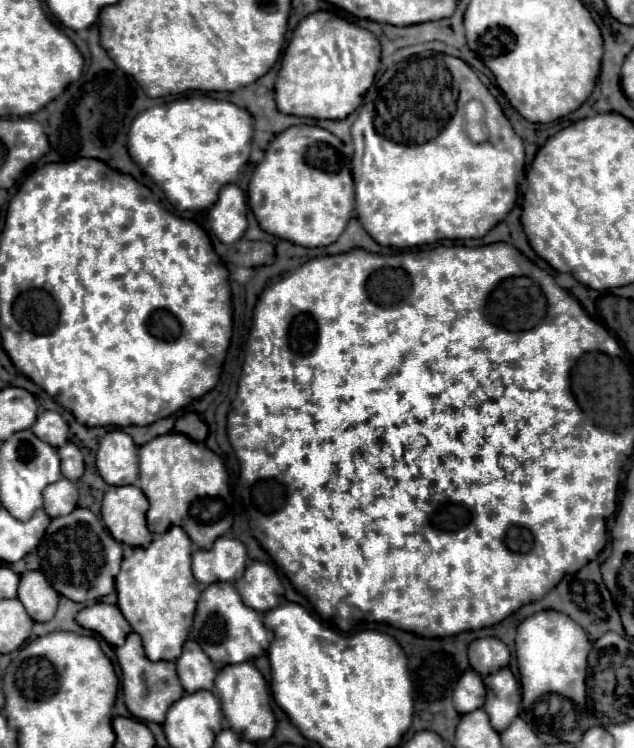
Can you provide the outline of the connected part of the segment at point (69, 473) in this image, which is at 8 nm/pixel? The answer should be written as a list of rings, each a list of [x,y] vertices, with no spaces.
[[[65,443],[57,449],[57,455],[61,459],[61,473],[63,477],[77,481],[83,475],[83,453],[75,443]]]

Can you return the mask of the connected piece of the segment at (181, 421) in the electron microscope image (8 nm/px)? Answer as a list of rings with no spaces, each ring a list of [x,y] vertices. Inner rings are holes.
[[[185,413],[185,415],[181,415],[175,421],[175,431],[183,433],[189,439],[195,439],[195,441],[205,441],[205,437],[207,437],[207,425],[205,425],[203,417],[197,415],[197,413]]]

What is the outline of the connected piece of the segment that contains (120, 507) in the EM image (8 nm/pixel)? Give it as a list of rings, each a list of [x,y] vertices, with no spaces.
[[[109,487],[103,497],[101,517],[117,541],[131,547],[147,547],[153,539],[145,523],[147,507],[147,497],[139,487]]]

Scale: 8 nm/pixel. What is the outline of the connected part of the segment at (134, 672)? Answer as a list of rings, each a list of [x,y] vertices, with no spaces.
[[[129,633],[125,645],[117,647],[115,651],[121,673],[123,673],[123,695],[125,695],[125,705],[133,717],[139,721],[153,721],[153,723],[163,723],[167,709],[171,703],[179,701],[183,697],[183,687],[179,683],[179,677],[175,673],[175,663],[173,661],[149,661],[145,657],[141,637],[137,633]]]

